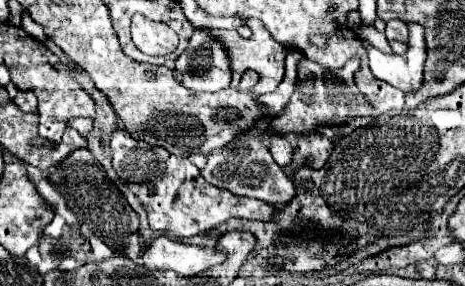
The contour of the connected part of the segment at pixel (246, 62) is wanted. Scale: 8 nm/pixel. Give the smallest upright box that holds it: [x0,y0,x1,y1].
[215,18,285,88]

